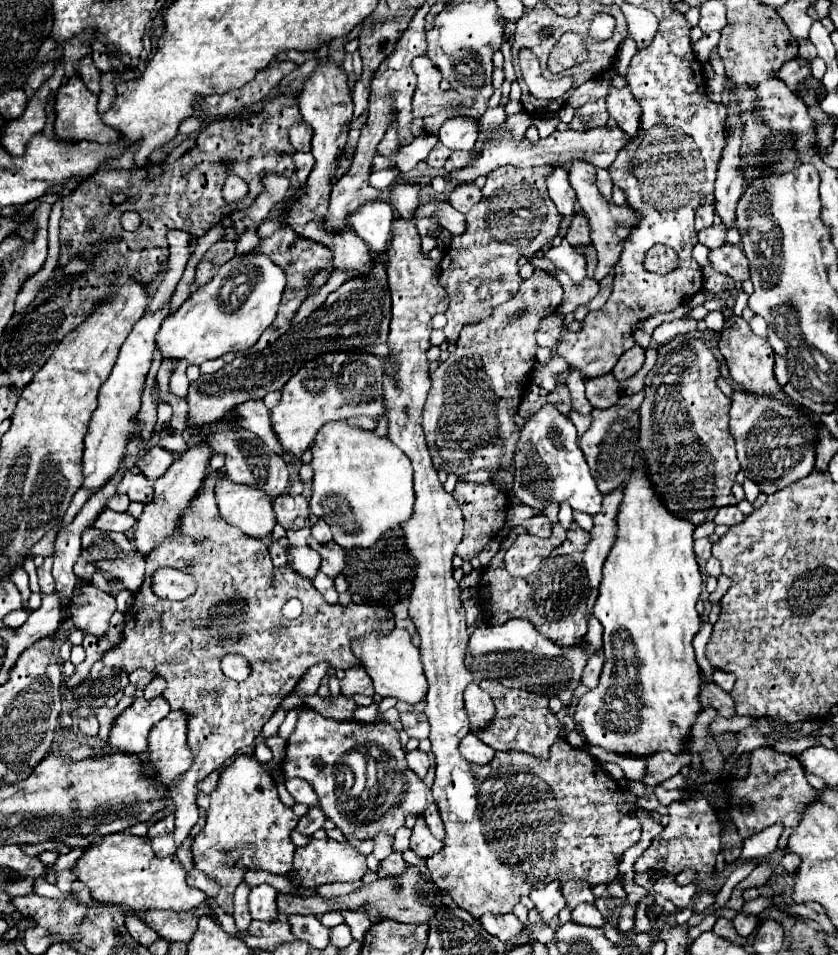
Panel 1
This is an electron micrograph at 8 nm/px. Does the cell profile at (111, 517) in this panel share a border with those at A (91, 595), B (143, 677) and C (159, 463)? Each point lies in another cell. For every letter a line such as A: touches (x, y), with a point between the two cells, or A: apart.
A: apart
B: apart
C: apart

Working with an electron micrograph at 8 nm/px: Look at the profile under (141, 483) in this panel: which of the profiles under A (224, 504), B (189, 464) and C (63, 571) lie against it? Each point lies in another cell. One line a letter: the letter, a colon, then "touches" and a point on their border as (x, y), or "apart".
A: apart
B: touches (152, 493)
C: touches (119, 481)

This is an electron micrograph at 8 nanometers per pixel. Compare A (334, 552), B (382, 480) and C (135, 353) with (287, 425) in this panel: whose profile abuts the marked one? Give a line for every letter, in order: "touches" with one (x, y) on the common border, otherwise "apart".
A: apart
B: touches (322, 426)
C: apart

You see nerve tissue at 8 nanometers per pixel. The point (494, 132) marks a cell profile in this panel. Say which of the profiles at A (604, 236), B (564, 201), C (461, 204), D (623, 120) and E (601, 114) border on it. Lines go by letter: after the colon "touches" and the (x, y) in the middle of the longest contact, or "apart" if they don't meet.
A: touches (585, 161)
B: touches (560, 165)
C: touches (462, 183)
D: touches (624, 132)
E: touches (587, 129)

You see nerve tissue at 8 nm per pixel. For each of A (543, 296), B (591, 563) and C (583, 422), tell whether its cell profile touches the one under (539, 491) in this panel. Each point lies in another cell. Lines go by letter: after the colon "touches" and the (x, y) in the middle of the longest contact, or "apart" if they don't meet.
A: touches (514, 445)
B: touches (600, 507)
C: touches (573, 424)

